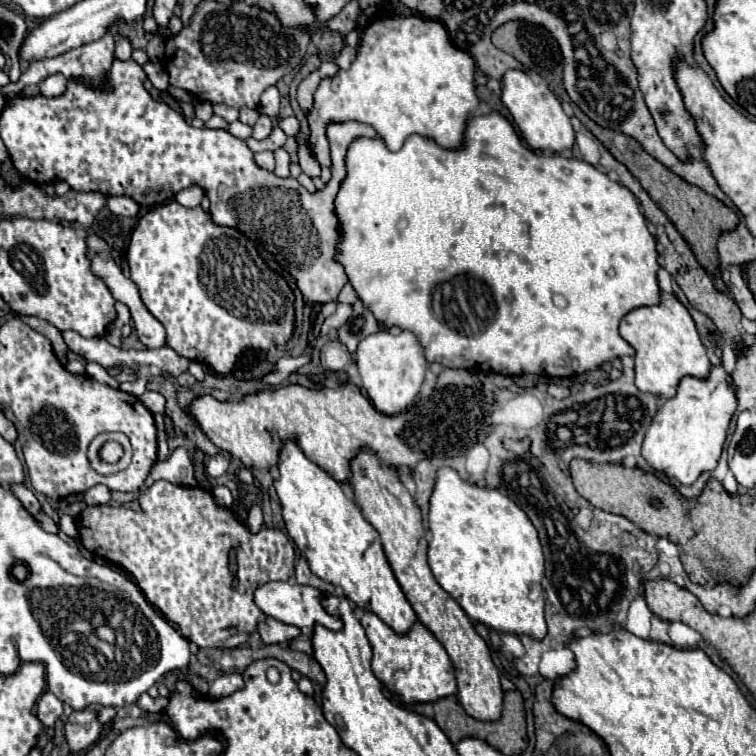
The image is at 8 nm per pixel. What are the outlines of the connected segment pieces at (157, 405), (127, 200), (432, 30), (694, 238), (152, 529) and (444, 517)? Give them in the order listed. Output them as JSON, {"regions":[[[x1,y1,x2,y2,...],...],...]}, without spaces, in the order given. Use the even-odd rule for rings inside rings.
{"regions":[[[145,391,139,399,143,401,143,405,145,405,151,413,163,413,163,411,165,411,165,397,161,397,159,393,157,393,157,397,149,397,149,391]],[[109,197,107,205,115,215,123,215,123,217,139,215,139,205,131,197]],[[399,17,399,19,373,19,365,29,357,57,347,71,339,71,337,75,323,79,317,93,315,105,307,113,307,121,311,127,309,147,315,153,321,167,331,167,329,157,329,141,327,141,327,127,331,123,343,121,359,121,371,125,377,135,383,139,389,151,399,151,403,141,417,133,437,141,437,145,445,149,461,149,465,145,463,135,467,121,471,119,473,111,479,105,475,95,475,61,465,51,455,49,449,43,447,31,437,21,427,21,423,17]],[[579,109,575,111,575,115,583,121,583,125,611,151,611,155,621,161,641,183,641,187,651,195,651,199,663,209,663,213,667,213,669,221,675,225,675,229,683,235,683,239,689,243,691,251,695,253,697,261,703,265,703,269,707,269,707,273,713,277,715,281,715,287,723,293,729,293,727,291,727,285,725,281,721,279,721,273,719,273,719,257,717,257,717,241,721,237,723,231,731,231,739,225,739,219,737,215,725,205,721,203,719,199,707,195,705,191,701,191,699,187,683,181,679,175,675,175,671,169,667,169,665,165,661,165,655,157,651,157,649,153,643,151,643,147,623,135,623,133,617,133,617,131,609,131,609,129,603,129,599,127,595,121,591,121,589,117,585,117]],[[157,481,141,493,139,505,141,513,115,505,81,509,77,525,85,549,127,569,149,603,157,607,191,643,217,649,235,649,247,643,263,617,261,609,253,601,255,589,271,581,287,581,293,577,295,553,289,539,279,529,267,527,263,527,261,533,251,535,249,529,243,527,227,509,219,507,213,501,213,495,205,489]],[[441,469,437,473,437,483,435,483,435,489,433,489,433,495,431,495,431,509,429,509,429,567,435,575,435,579,439,581,439,585,463,607,463,611,467,613,469,619,473,621,479,621,487,627,491,627,493,631,497,633,511,633,511,635,529,635,533,639,543,639,547,635,547,623,545,623,545,597,543,597,543,587,541,587,541,579,543,579,543,551,541,551,541,543,539,543,539,537,537,537,537,531,535,527,531,525,531,521,527,519,527,515,513,503,509,501,505,495,501,495,499,491,495,489,487,489,487,487,477,487,477,485,471,485,467,481,463,481,457,471,453,469]]]}

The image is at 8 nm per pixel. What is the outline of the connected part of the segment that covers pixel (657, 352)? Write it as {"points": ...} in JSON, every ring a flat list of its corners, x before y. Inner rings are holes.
{"points":[[661,295,661,303,653,307,637,307,621,321,621,337,635,347,635,385,643,393,653,393,671,399,683,377,707,379,711,361,701,343,691,313,679,303,675,295]]}

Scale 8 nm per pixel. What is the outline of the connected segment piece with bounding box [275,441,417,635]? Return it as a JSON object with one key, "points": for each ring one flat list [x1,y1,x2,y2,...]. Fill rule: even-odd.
{"points":[[293,441,281,449,279,473,281,477,275,481,275,487,281,499,285,527,305,555,309,569,319,579,341,587,351,603,375,613,397,635,405,635,417,623,417,613,391,571,379,533,365,521,359,507,347,499,343,487,311,463]]}

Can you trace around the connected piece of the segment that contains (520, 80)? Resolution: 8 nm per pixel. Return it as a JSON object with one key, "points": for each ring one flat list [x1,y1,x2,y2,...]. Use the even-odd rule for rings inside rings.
{"points":[[511,69,505,73,501,85,503,85,501,101,513,115,515,125,519,127,521,135,525,137,531,149,549,149,553,153,561,153,575,145,575,131,571,119,563,113,561,103,555,99,555,95,549,91,545,83,535,83,525,71]]}

